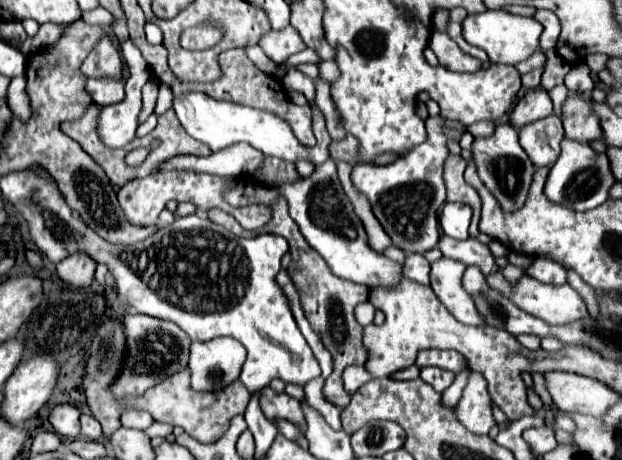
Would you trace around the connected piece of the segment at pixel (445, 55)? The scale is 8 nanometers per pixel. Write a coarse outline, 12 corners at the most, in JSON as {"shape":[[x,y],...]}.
{"shape":[[435,31],[429,47],[449,71],[473,73],[481,61],[463,53],[447,33]]}

